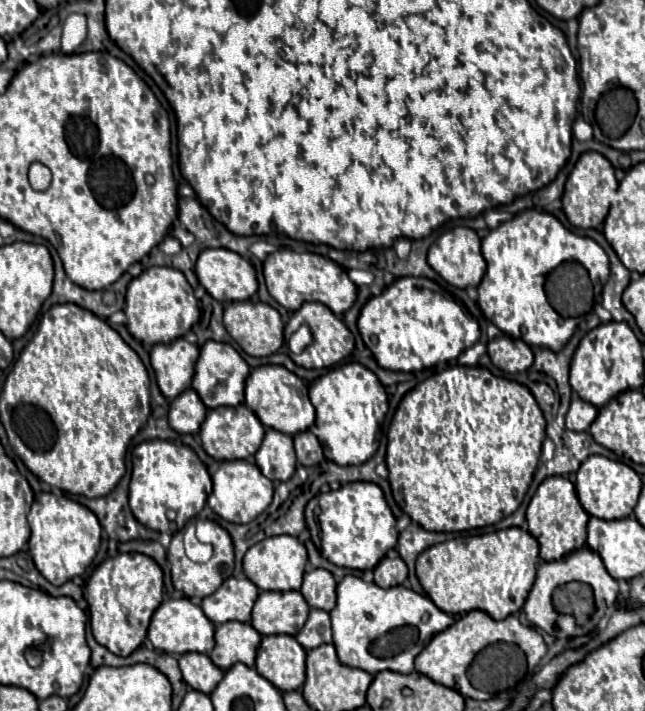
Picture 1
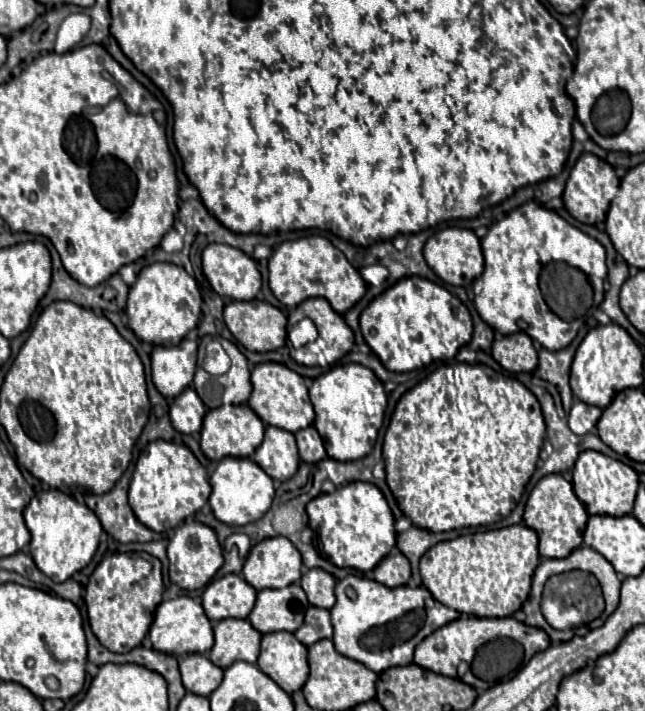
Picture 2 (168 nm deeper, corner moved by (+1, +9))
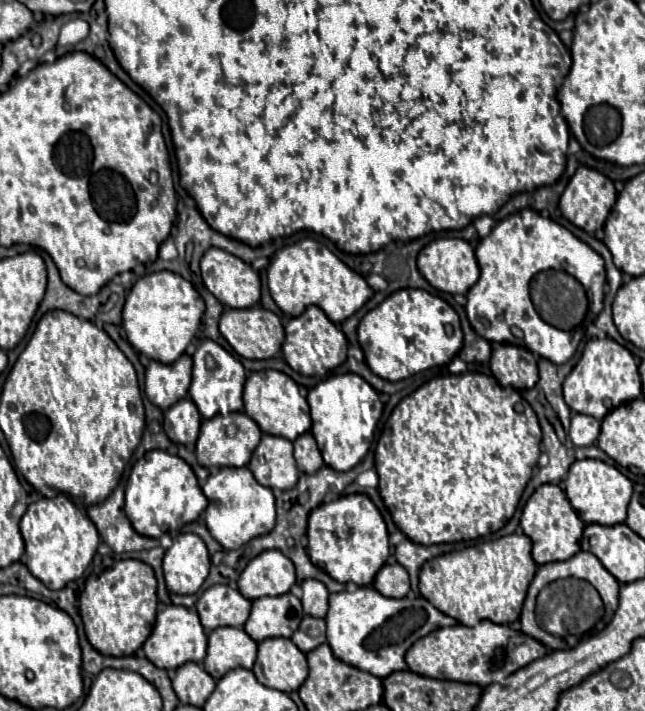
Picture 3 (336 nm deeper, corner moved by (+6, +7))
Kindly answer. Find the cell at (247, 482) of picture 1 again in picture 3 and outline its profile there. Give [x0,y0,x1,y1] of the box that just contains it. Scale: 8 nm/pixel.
[202,467,276,549]

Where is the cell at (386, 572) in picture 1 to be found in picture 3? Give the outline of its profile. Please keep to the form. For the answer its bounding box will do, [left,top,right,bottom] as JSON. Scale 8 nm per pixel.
[374,563,410,597]

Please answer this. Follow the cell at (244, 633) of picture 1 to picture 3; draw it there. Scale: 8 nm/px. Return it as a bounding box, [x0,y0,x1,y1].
[204,627,256,681]

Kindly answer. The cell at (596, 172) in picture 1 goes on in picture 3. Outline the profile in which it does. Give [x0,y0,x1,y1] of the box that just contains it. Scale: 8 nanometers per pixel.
[560,167,616,233]

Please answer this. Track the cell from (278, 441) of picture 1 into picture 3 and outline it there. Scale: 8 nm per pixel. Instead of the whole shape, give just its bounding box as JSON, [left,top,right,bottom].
[248,435,300,489]

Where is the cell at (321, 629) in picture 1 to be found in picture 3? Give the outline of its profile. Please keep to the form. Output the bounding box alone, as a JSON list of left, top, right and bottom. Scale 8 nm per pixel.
[290,617,326,653]

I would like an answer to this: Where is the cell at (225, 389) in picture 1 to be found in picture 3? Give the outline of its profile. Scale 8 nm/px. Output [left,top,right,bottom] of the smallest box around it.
[190,341,244,419]

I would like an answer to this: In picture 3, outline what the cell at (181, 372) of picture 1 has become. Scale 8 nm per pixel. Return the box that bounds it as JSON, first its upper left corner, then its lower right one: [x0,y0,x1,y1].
[144,353,192,411]

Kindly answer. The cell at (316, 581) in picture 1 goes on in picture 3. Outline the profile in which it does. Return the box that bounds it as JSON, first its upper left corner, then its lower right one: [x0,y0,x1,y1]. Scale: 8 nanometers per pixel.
[302,579,328,619]

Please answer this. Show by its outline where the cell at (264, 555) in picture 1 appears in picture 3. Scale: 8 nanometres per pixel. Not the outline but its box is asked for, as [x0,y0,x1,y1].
[238,549,296,601]

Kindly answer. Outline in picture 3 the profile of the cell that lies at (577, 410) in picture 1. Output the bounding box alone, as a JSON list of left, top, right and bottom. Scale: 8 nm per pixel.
[570,413,600,447]

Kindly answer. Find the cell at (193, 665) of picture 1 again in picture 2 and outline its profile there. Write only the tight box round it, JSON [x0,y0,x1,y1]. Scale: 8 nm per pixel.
[179,653,223,695]

